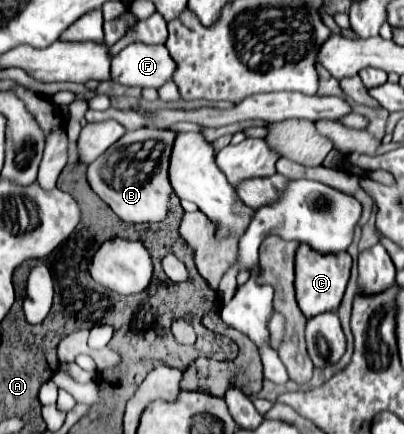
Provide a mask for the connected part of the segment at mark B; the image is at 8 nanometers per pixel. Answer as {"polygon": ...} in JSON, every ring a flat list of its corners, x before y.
{"polygon":[[142,127,128,131,102,157,88,167,88,181,94,193,128,223,158,223,168,217,168,203,174,189,168,179,170,155,176,141,174,131]]}

